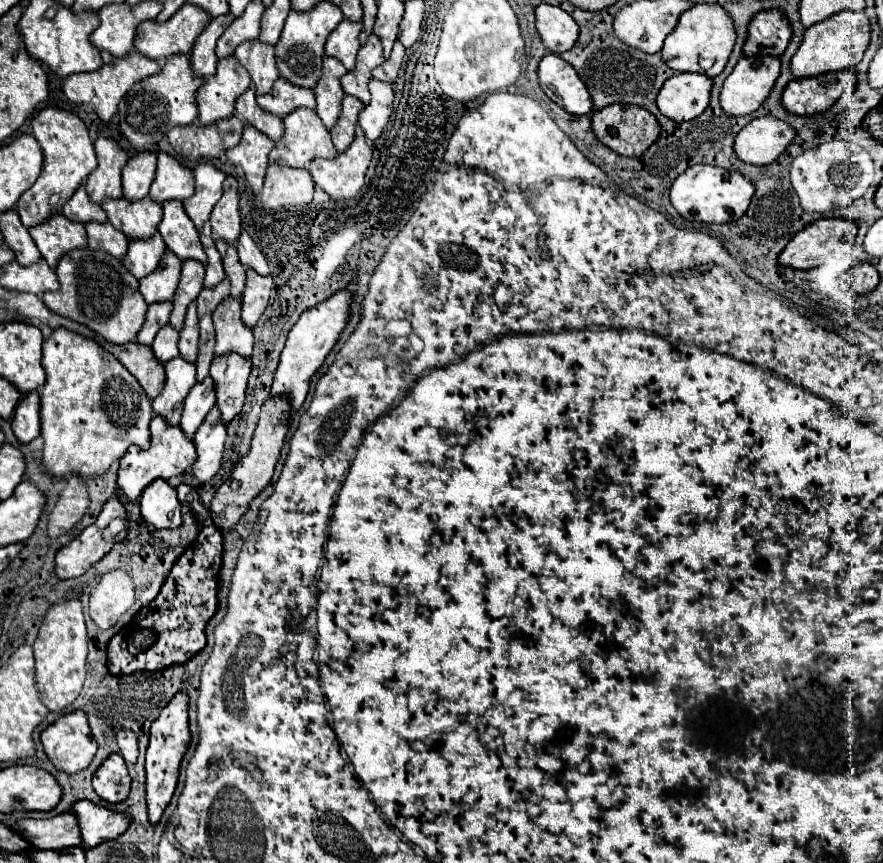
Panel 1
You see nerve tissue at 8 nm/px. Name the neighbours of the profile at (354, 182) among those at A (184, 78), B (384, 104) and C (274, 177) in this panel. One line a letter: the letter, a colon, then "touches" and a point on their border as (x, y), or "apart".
A: apart
B: touches (364, 134)
C: touches (311, 177)

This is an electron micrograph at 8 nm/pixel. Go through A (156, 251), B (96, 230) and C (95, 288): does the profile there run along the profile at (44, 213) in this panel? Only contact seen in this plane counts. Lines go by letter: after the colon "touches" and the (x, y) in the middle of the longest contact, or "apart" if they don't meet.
A: apart
B: apart
C: apart

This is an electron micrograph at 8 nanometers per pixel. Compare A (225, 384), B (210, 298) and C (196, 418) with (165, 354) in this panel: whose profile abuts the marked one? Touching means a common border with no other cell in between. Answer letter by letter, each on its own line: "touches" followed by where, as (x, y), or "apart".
A: apart
B: apart
C: apart

